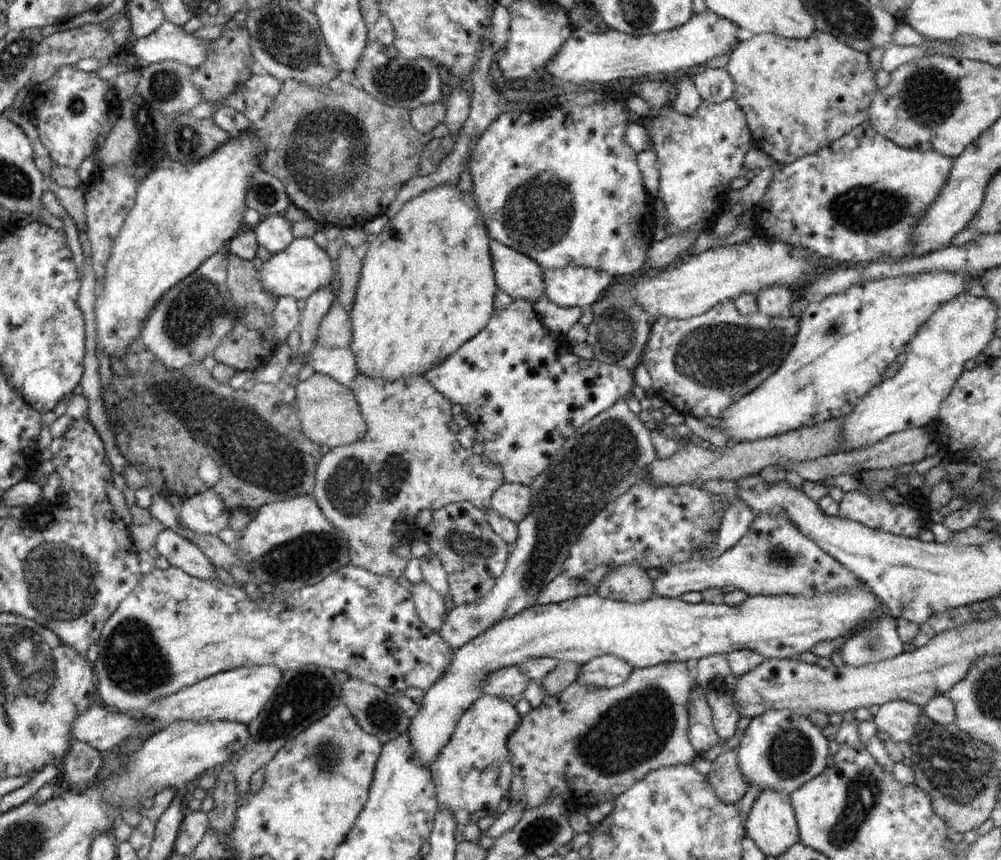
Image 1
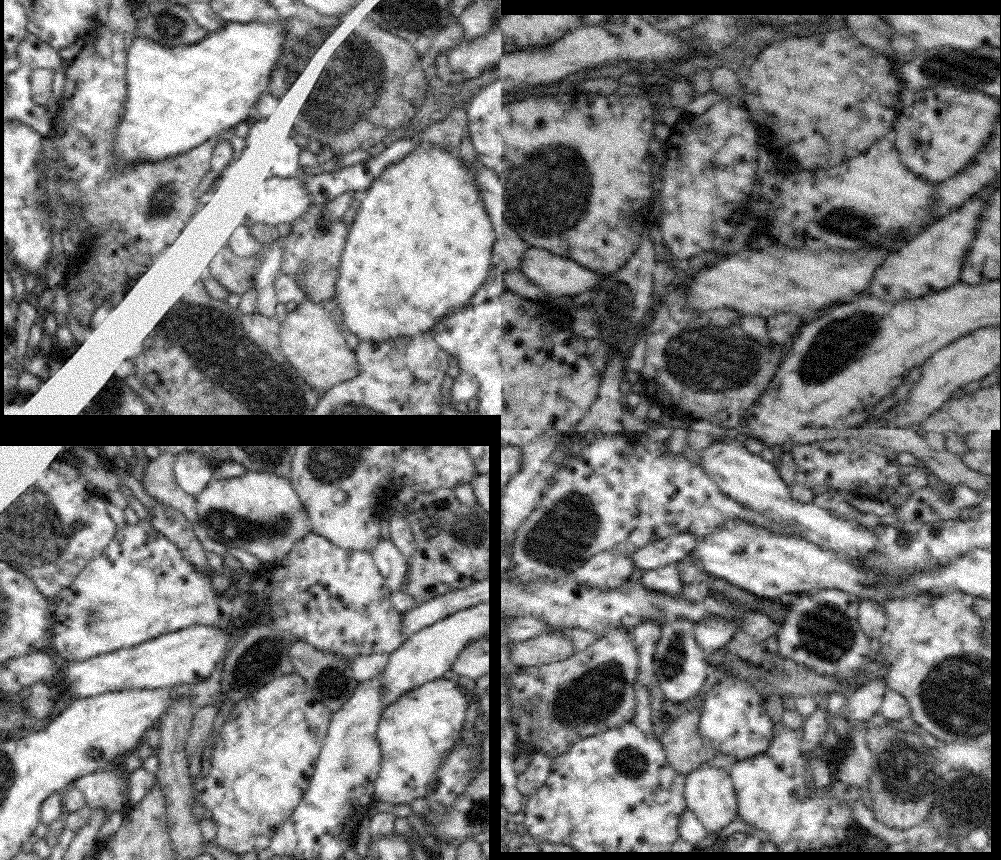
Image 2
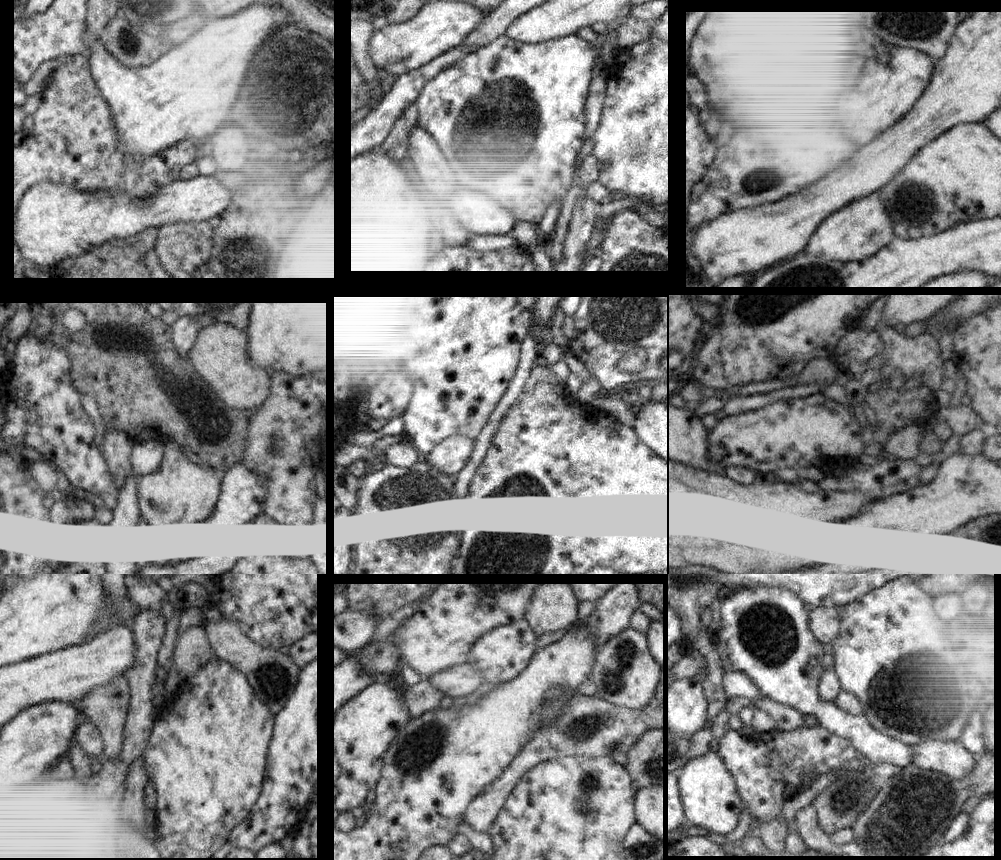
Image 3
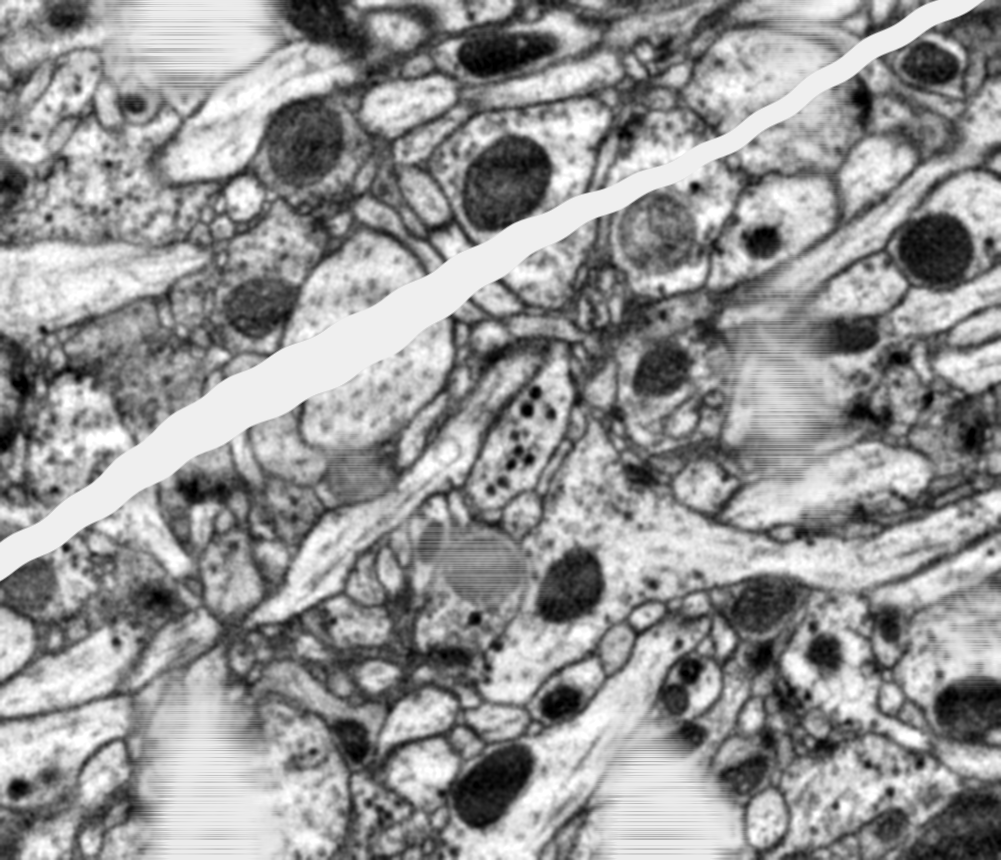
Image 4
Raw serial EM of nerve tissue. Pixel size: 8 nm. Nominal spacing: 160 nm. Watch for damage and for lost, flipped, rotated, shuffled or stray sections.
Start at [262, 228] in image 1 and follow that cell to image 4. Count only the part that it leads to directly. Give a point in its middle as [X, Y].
[244, 198]

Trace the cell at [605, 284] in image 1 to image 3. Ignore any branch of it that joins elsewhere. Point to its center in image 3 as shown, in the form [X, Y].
[481, 215]

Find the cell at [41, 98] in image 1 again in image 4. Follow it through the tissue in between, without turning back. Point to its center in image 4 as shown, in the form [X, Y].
[78, 75]

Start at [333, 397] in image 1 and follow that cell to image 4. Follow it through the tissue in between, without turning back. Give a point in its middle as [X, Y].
[275, 426]

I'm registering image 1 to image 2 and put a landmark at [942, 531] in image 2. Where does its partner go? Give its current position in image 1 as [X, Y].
[978, 534]

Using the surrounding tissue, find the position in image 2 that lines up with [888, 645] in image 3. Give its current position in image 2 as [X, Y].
[943, 643]

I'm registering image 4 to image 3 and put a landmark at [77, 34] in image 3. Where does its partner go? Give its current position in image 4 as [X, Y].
[87, 98]

